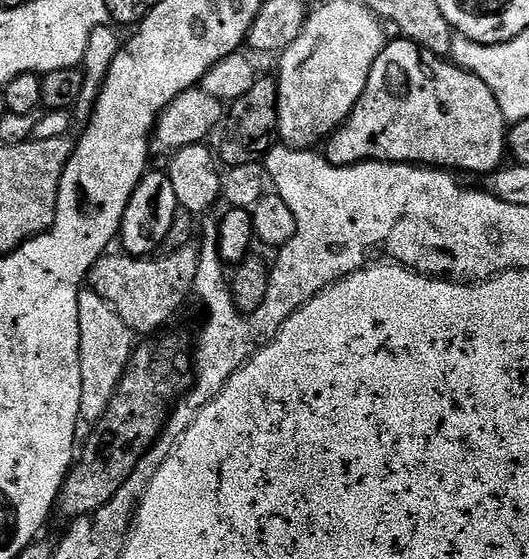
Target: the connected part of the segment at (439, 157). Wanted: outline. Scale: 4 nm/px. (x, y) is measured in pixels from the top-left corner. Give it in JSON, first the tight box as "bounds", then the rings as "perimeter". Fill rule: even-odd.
{"bounds":[325,40,508,176],"perimeter":[[[398,40],[399,42],[388,41],[384,45],[383,50],[377,56],[377,60],[373,64],[373,68],[369,72],[369,80],[365,84],[365,92],[361,92],[361,100],[357,100],[357,104],[353,108],[353,112],[343,121],[342,126],[326,139],[325,157],[328,162],[332,162],[334,166],[356,166],[358,162],[405,162],[408,164],[418,164],[428,168],[442,168],[448,172],[460,172],[464,170],[467,174],[484,174],[490,176],[504,165],[507,149],[507,131],[508,123],[503,117],[501,108],[497,104],[497,100],[493,96],[493,92],[489,92],[489,88],[477,76],[473,76],[468,70],[463,70],[460,66],[456,66],[454,62],[446,57],[429,52],[425,47],[418,46],[415,42],[406,40]]]}

